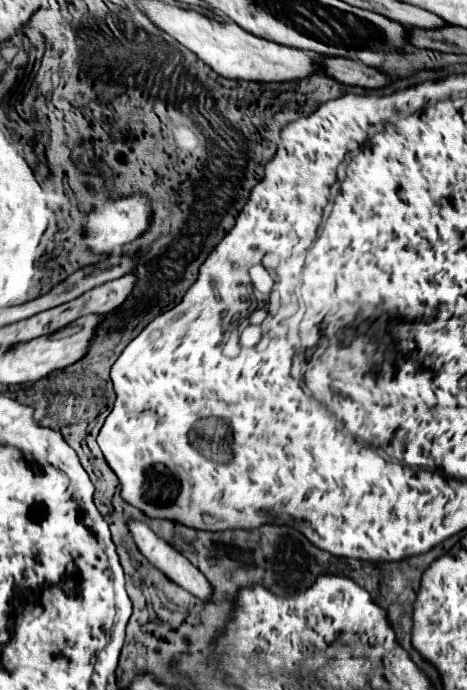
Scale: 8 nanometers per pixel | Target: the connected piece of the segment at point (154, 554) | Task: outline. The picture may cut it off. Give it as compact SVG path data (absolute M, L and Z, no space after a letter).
M128 522L130 532L140 548L140 552L156 566L160 568L170 580L174 580L178 586L188 590L200 600L210 600L214 594L212 584L204 578L204 574L198 572L196 566L192 566L180 552L176 552L172 546L168 546L162 538L158 538L148 524L144 522Z

